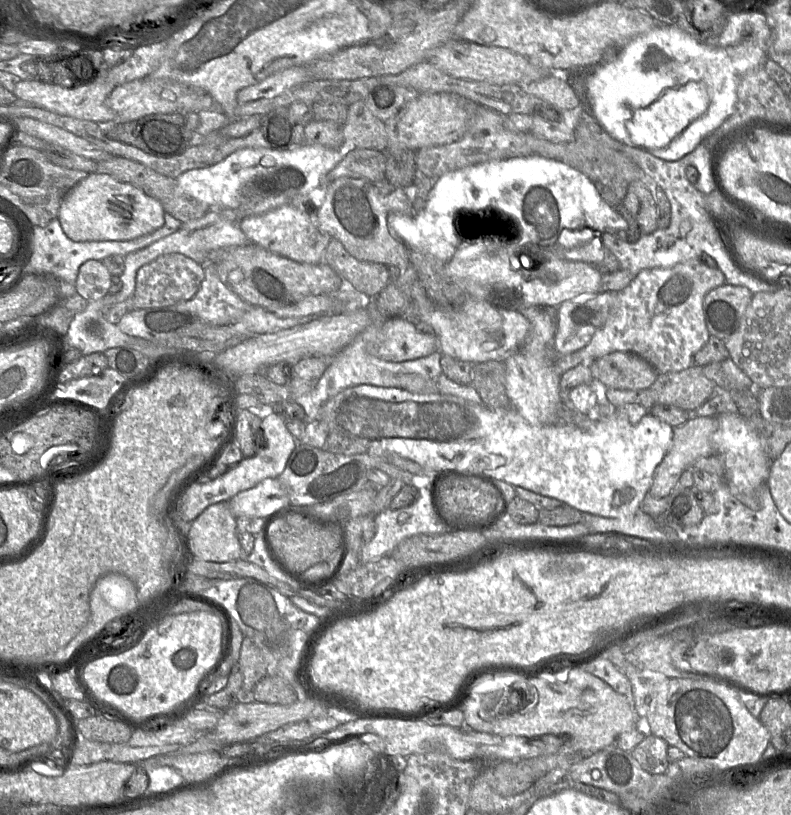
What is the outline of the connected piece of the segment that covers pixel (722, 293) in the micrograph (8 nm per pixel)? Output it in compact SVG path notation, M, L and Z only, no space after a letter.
M727 283L709 291L703 311L710 335L721 341L729 338L742 324L752 297L747 288Z

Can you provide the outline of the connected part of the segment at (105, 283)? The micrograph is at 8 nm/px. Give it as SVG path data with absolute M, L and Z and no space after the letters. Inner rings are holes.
M88 260L81 265L75 286L71 286L65 282L62 283L69 290L69 295L78 293L87 301L97 301L108 293L112 278L113 276L110 274L102 261Z

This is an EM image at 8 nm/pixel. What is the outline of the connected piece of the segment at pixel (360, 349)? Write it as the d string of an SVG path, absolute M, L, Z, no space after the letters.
M370 325L365 331L358 335L343 352L330 362L317 385L310 392L291 400L303 407L308 420L318 420L321 407L333 396L341 391L362 384L380 387L406 388L415 376L435 380L443 373L441 358L442 354L437 351L429 356L410 361L390 361L371 356L367 352L367 344L378 337L378 326Z

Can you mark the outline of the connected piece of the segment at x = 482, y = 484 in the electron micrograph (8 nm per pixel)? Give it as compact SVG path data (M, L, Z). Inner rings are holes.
M469 474L446 477L438 488L438 505L445 524L451 529L488 527L503 514L498 491L478 476Z

